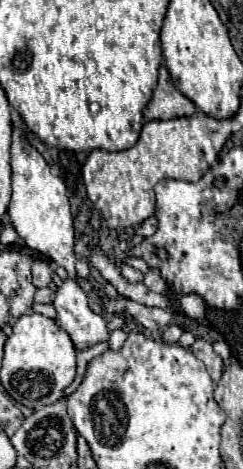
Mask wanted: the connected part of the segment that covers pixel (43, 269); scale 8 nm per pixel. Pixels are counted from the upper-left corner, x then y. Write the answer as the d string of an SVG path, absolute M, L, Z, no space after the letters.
M36 260L32 264L32 282L36 284L36 288L48 286L52 282L52 274L54 274L54 268L46 260Z

